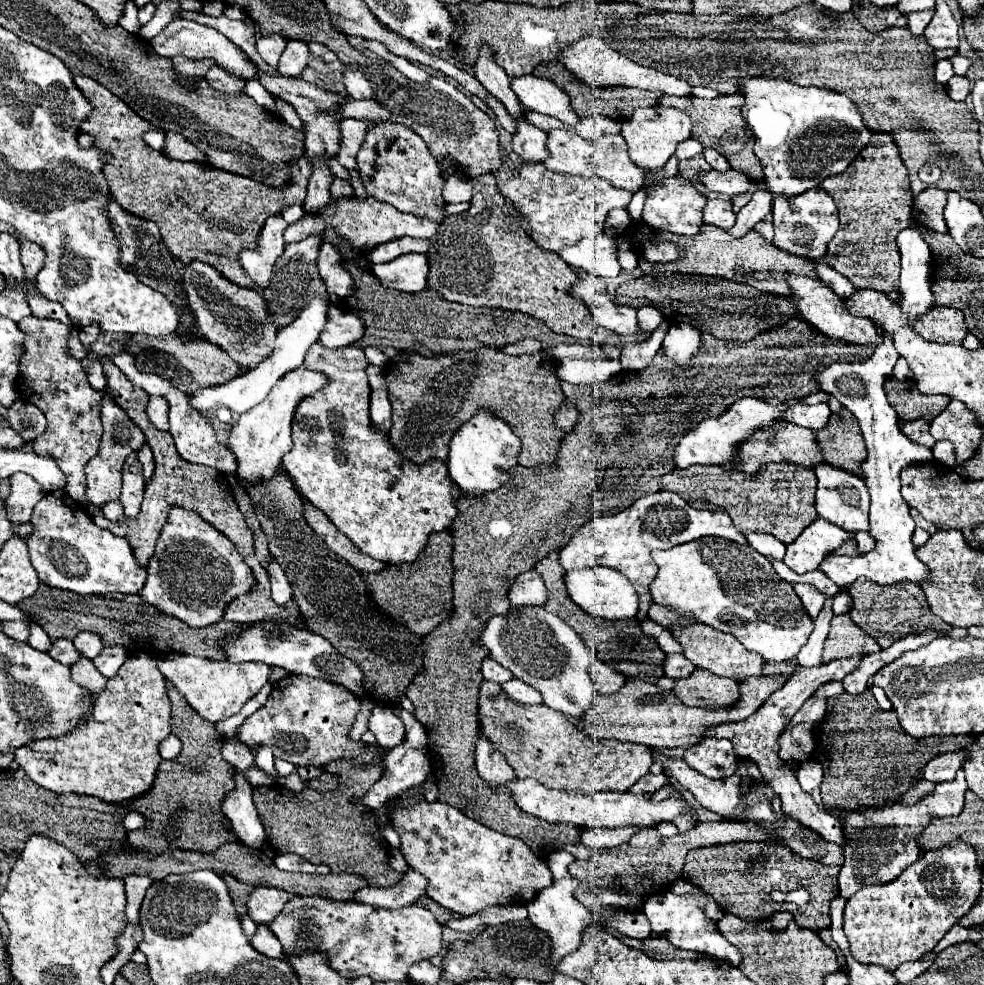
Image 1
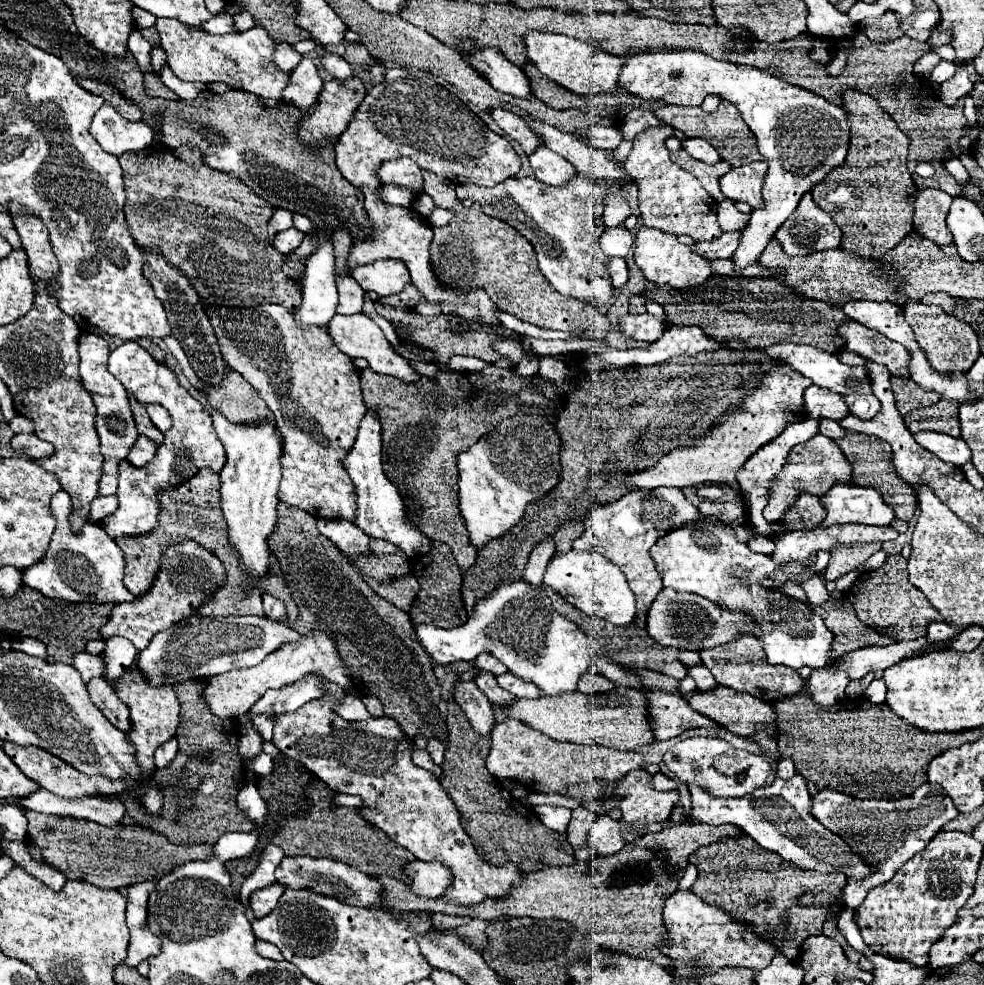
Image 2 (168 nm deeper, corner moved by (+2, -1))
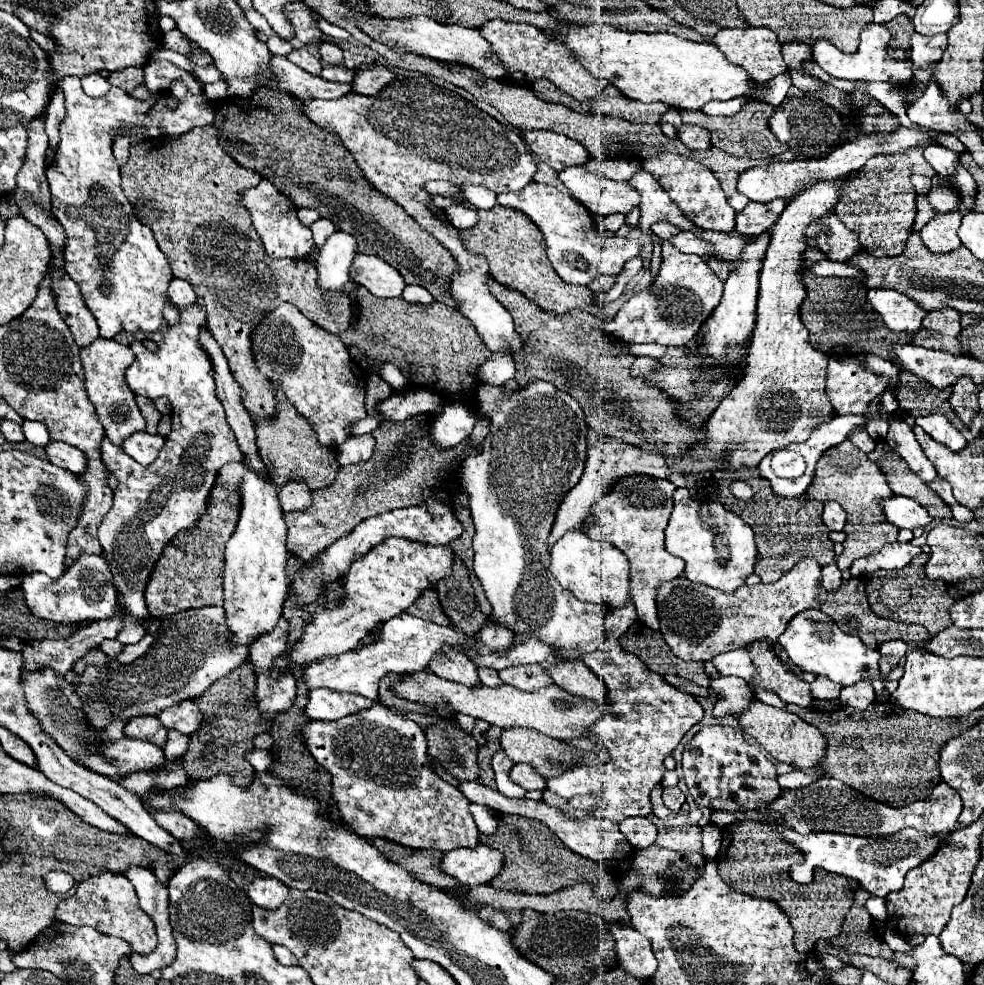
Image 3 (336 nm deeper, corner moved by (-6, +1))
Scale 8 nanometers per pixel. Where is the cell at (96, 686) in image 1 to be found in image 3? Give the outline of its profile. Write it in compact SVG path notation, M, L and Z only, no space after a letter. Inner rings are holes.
M135 717L127 723L125 733L133 739L155 743L157 747L163 747L167 741L167 729L161 725L157 717Z

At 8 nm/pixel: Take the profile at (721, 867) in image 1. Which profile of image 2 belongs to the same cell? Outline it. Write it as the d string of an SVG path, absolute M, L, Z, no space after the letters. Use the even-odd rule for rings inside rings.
M747 835L733 837L733 849L725 841L707 845L691 855L691 863L699 869L693 891L709 905L725 909L729 915L733 915L733 919L751 923L755 933L767 941L779 945L783 939L787 939L787 959L793 959L799 953L801 943L809 935L821 935L823 923L845 907L841 891L847 883L847 877L843 877L843 873L825 875L803 871L777 853L765 851ZM805 891L815 895L813 907L795 905L797 895ZM781 913L787 913L785 921L781 921Z

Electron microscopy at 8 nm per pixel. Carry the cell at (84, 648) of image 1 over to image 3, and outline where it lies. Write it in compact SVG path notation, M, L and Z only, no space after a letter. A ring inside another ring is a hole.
M117 639L103 641L103 643L101 643L101 651L103 651L107 657L115 657L115 655L119 655L119 651L123 651L123 643L119 643Z

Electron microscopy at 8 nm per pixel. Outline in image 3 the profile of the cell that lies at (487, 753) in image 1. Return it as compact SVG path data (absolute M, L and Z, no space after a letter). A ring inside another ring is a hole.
M447 647L447 651L435 655L435 659L431 659L429 663L429 669L443 679L457 681L469 687L479 683L475 663L463 651L455 651L455 647Z

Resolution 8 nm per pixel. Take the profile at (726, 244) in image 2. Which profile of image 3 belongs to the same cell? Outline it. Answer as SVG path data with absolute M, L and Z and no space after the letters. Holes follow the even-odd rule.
M681 231L677 235L671 237L671 243L683 251L683 253L695 253L699 257L713 257L715 253L711 251L711 245L705 243L703 239L699 239L697 235L693 235L691 231Z

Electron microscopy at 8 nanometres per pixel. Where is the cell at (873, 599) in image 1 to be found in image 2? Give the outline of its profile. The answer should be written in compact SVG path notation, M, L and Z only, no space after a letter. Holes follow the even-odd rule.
M891 555L887 563L877 571L865 571L855 587L847 591L847 599L853 603L859 621L875 629L879 635L887 635L895 641L921 637L929 623L943 619L931 607L927 597L923 597L923 593L919 593L919 589L911 585L907 577L907 561L903 559L903 555Z

